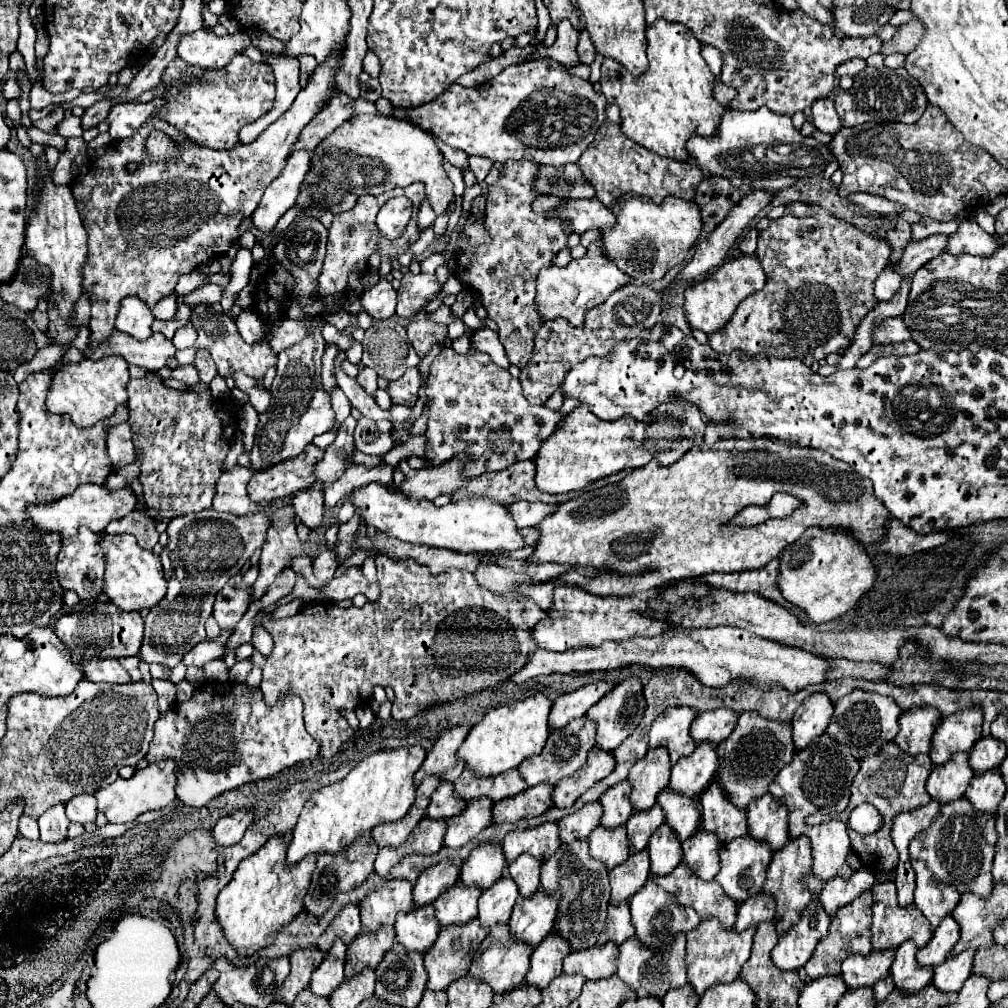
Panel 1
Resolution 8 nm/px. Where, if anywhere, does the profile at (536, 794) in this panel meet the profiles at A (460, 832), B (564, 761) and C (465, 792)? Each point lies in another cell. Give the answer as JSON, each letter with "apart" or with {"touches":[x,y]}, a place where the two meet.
{"A":{"touches":[490,813]},"B":{"touches":[541,783]},"C":{"touches":[510,796]}}

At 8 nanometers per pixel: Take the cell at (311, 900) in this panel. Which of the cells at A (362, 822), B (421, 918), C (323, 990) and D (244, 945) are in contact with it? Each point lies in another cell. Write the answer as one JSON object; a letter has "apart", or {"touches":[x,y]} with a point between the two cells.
{"A":{"touches":[345,849]},"B":"apart","C":"apart","D":{"touches":[309,883]}}

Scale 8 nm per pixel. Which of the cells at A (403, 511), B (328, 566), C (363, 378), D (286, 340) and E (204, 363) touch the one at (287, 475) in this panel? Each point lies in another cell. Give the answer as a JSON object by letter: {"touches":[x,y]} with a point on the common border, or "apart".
{"A":"apart","B":"apart","C":"apart","D":{"touches":[283,460]},"E":"apart"}

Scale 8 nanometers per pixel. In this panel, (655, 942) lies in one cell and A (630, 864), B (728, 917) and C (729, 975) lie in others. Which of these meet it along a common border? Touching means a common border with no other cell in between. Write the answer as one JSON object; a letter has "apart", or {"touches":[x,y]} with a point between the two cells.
{"A":{"touches":[640,888]},"B":{"touches":[676,898]},"C":{"touches":[694,928]}}

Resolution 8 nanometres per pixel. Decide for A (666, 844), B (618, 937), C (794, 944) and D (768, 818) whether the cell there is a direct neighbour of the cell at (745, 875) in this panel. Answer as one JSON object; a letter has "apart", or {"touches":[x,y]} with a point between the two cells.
{"A":"apart","B":"apart","C":"apart","D":{"touches":[760,841]}}

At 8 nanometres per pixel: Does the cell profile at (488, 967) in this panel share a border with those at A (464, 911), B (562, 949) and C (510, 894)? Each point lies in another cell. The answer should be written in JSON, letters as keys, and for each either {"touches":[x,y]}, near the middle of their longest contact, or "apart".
{"A":"apart","B":{"touches":[529,964]},"C":{"touches":[498,924]}}

